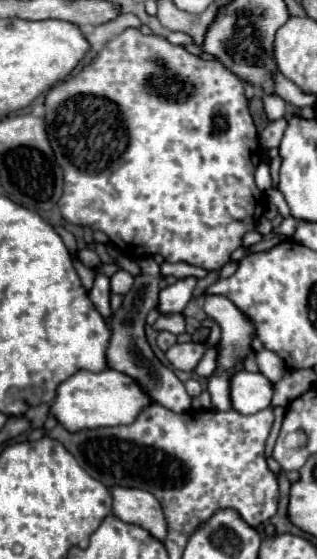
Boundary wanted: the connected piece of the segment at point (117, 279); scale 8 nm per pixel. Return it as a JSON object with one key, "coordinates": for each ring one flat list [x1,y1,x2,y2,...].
{"coordinates":[[117,271,111,277,111,295,125,295,133,285,133,277,127,271]]}

